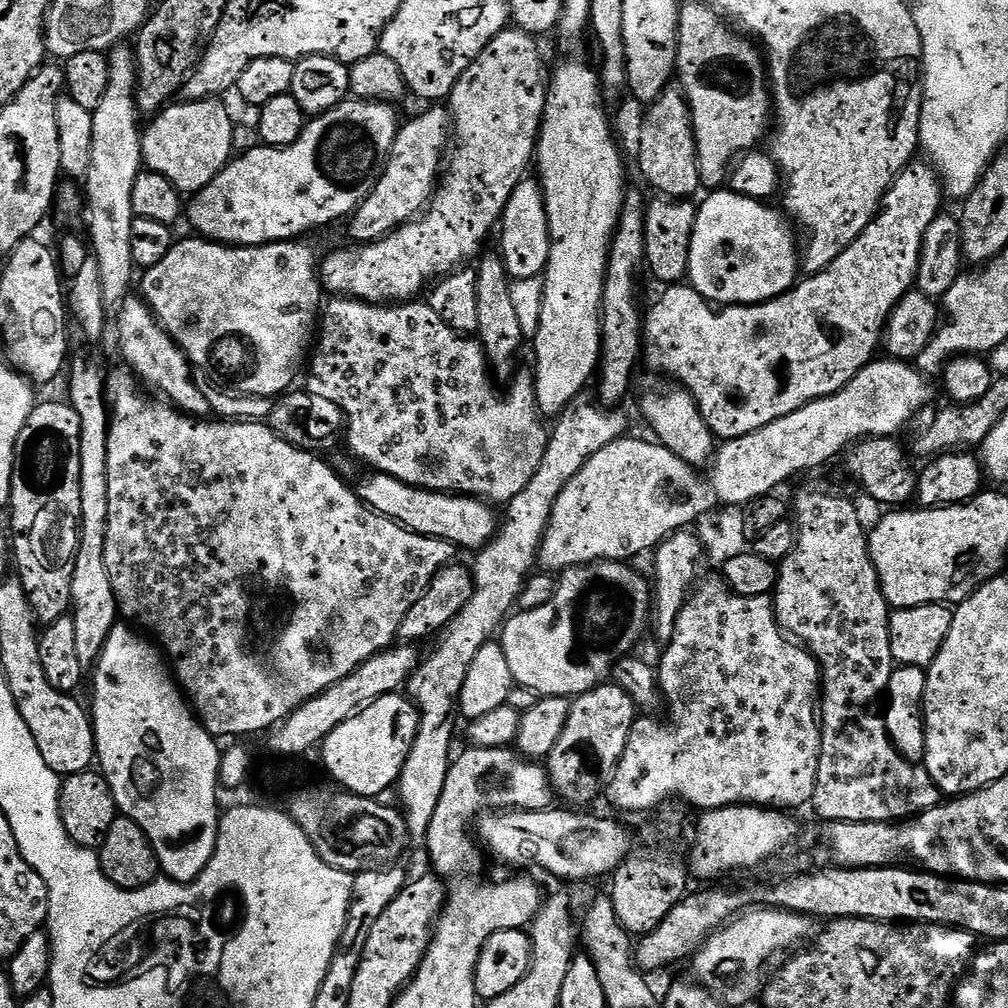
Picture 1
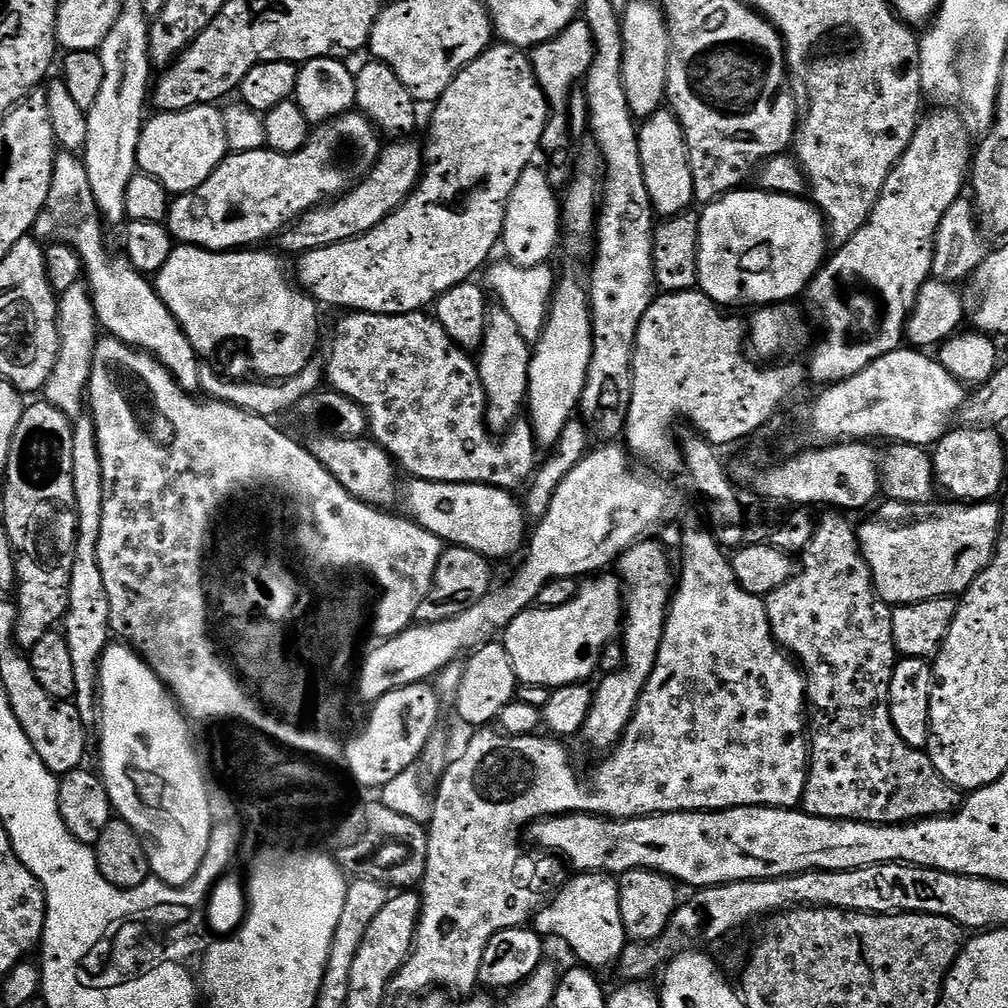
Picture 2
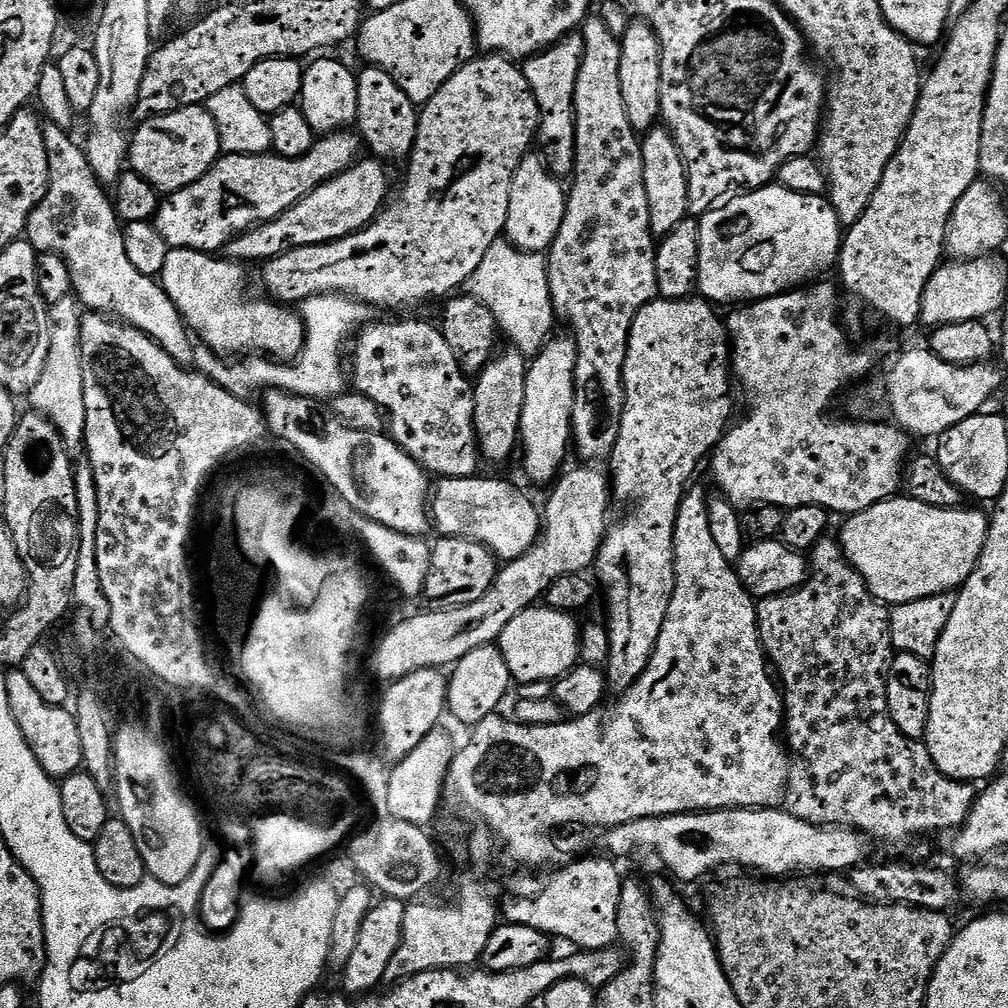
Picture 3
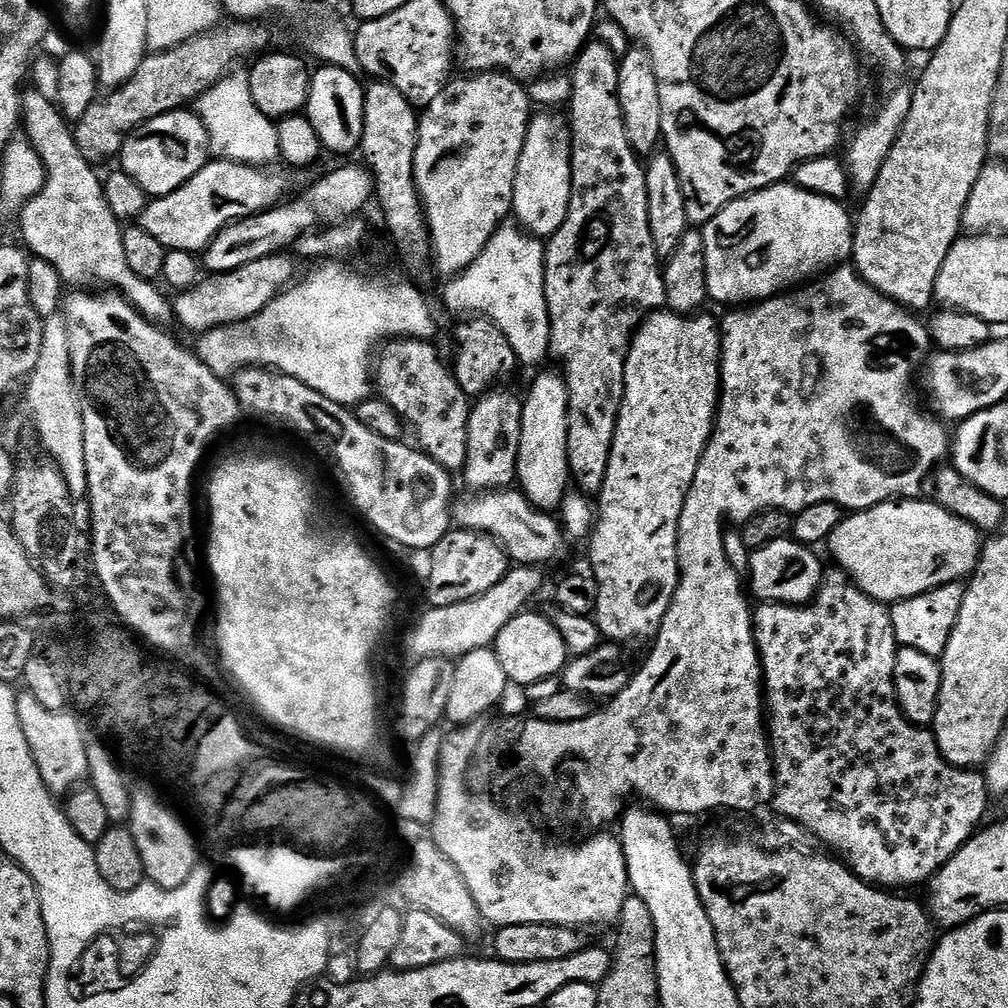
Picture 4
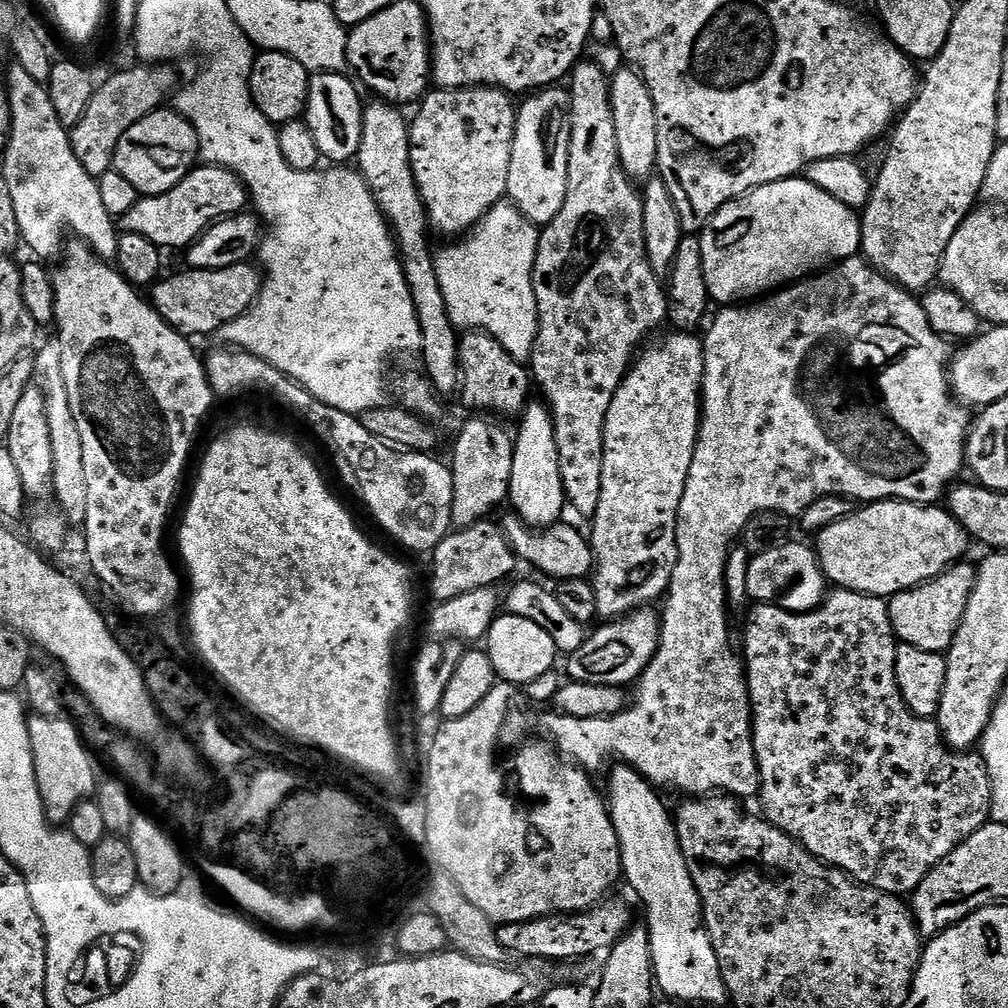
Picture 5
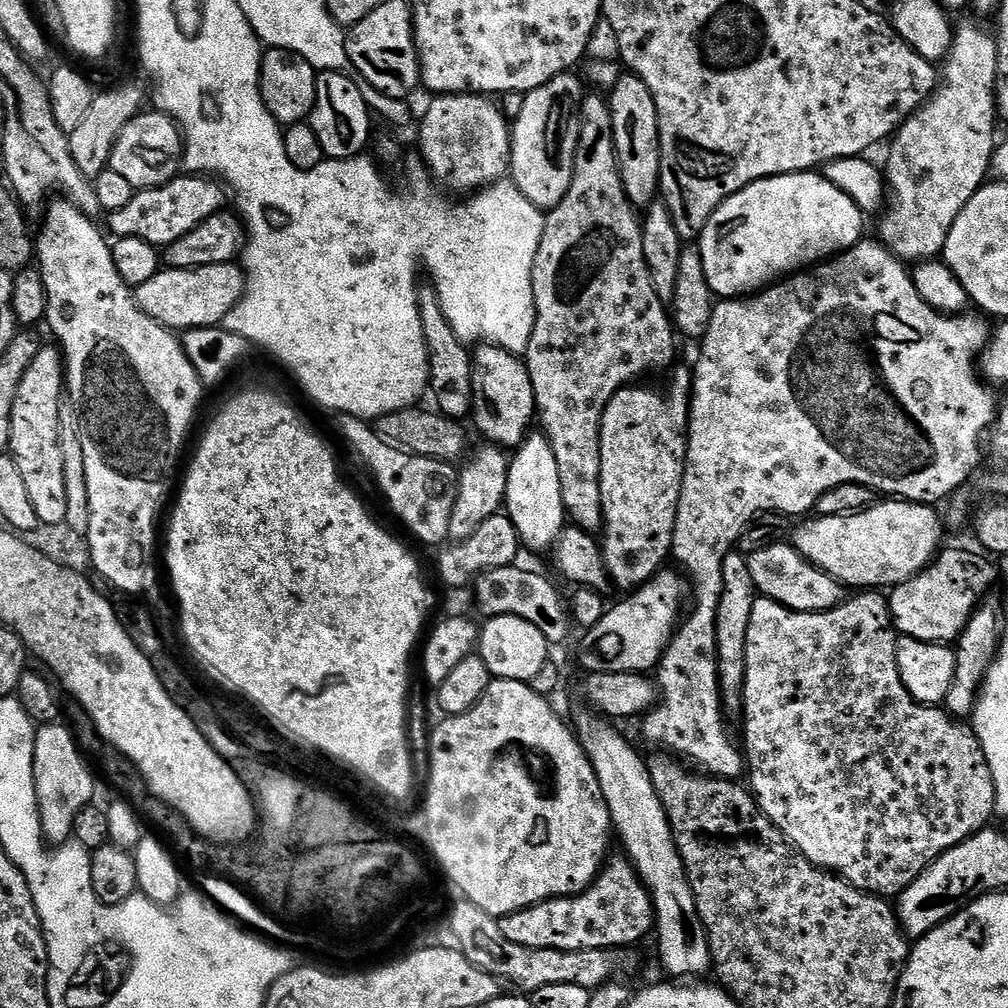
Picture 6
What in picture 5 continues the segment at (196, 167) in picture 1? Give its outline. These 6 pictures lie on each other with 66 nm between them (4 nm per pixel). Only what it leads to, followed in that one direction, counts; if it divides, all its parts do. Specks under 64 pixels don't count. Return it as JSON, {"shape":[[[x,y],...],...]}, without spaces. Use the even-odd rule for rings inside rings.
{"shape":[[[175,110],[164,111],[151,112],[134,122],[134,126],[122,134],[122,142],[118,142],[114,171],[127,178],[141,196],[166,194],[178,186],[192,171],[200,154],[198,134],[191,122]]]}

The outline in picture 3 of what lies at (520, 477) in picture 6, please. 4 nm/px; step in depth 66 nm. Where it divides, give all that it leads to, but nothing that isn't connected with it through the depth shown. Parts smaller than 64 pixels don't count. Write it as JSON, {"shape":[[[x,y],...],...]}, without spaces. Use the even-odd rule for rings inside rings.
{"shape":[[[565,334],[557,338],[549,339],[538,355],[528,365],[528,381],[526,382],[526,406],[522,406],[522,422],[520,423],[520,444],[522,445],[522,456],[524,452],[524,472],[536,484],[551,485],[553,481],[561,475],[565,467],[564,459],[570,456],[570,445],[573,443],[572,438],[572,415],[574,414],[574,394],[576,393],[576,342],[571,335]]]}

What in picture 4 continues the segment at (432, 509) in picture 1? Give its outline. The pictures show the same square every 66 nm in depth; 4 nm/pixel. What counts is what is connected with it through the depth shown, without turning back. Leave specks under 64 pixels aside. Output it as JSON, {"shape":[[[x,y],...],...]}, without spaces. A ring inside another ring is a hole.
{"shape":[[[515,487],[467,495],[451,505],[451,519],[455,527],[494,537],[507,550],[509,561],[520,566],[545,566],[567,554],[570,540],[559,519],[551,511],[535,508]]]}

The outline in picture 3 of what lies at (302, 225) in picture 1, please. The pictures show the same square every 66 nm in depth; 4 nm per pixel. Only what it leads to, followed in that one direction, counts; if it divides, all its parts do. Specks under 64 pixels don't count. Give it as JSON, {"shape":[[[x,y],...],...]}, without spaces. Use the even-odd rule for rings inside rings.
{"shape":[[[355,131],[329,132],[317,139],[316,145],[302,158],[282,158],[275,154],[261,154],[258,156],[237,156],[235,154],[221,155],[215,166],[209,170],[198,182],[186,186],[182,190],[165,195],[156,211],[155,225],[158,234],[166,238],[169,249],[189,248],[195,252],[219,253],[232,241],[233,236],[242,234],[248,228],[255,228],[257,224],[265,224],[278,218],[290,206],[294,206],[306,194],[310,194],[327,180],[342,174],[352,167],[362,156],[362,141]]]}

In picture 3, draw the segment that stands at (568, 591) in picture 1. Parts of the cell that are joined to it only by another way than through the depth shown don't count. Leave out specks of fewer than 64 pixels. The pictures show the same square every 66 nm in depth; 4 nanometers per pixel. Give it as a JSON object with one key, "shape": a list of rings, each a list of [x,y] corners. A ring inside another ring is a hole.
{"shape":[[[533,606],[510,621],[506,630],[502,630],[498,647],[506,658],[513,681],[520,684],[539,680],[555,682],[577,667],[582,628],[580,624],[576,625],[576,620],[575,615],[567,612],[555,612],[547,606]]]}

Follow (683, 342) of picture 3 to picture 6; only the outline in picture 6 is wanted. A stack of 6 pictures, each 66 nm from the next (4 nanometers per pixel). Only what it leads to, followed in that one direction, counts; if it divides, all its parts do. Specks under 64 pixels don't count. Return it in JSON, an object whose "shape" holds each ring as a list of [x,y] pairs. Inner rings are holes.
{"shape":[[[678,368],[671,373],[671,375],[673,374],[672,385],[669,386],[668,393],[655,392],[652,388],[636,388],[640,386],[623,388],[614,394],[614,398],[610,398],[610,402],[600,416],[600,511],[602,513],[602,532],[608,535],[605,540],[602,540],[604,566],[608,570],[611,583],[617,584],[620,588],[628,588],[624,590],[641,588],[649,580],[655,579],[657,573],[665,567],[664,559],[669,559],[672,551],[676,511],[684,477],[684,459],[688,453],[688,402],[692,394],[692,372],[689,369]]]}

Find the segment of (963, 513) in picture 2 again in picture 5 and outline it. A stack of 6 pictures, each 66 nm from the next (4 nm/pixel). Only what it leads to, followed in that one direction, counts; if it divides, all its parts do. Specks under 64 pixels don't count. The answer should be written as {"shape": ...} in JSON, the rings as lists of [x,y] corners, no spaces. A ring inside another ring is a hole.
{"shape":[[[877,500],[861,508],[861,512],[842,517],[834,531],[825,531],[824,545],[818,548],[820,567],[836,588],[891,598],[917,588],[965,559],[970,537],[943,507]]]}

